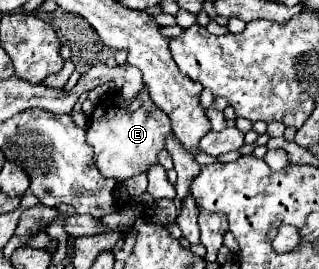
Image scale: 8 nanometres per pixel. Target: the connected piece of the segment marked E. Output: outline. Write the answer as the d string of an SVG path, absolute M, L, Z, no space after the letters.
M140 89L134 99L124 99L118 91L106 93L90 115L90 125L86 129L88 145L94 149L96 167L104 177L126 181L134 175L146 173L158 163L158 153L164 149L164 139L170 133L168 117L160 111L148 97L148 89Z

